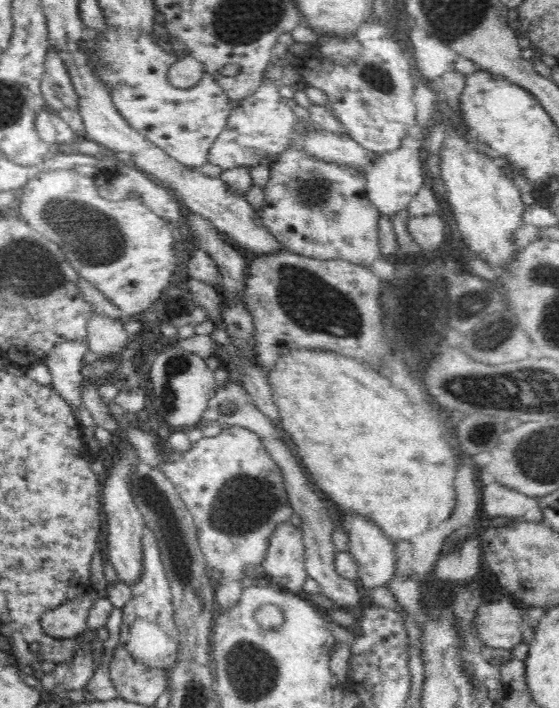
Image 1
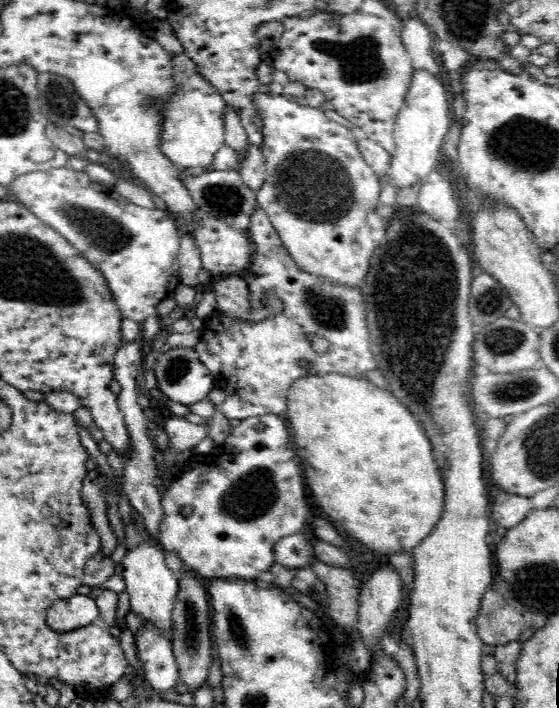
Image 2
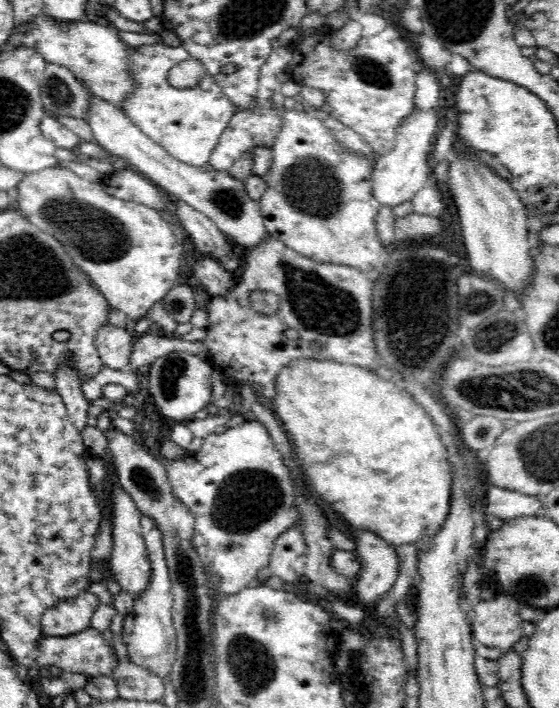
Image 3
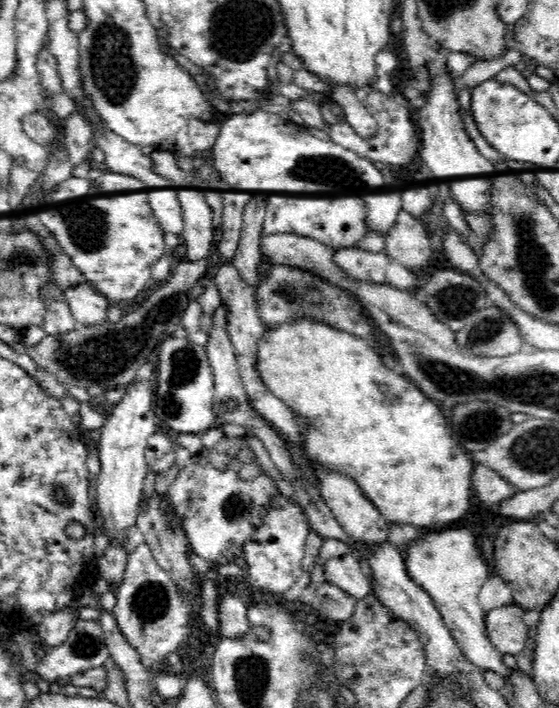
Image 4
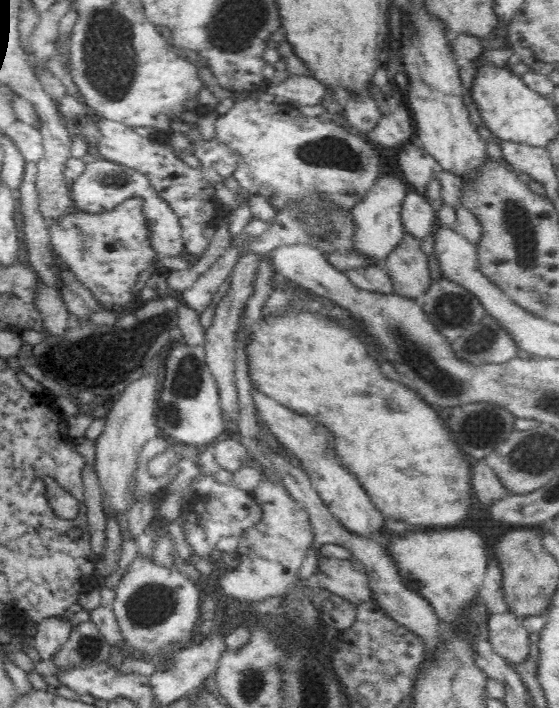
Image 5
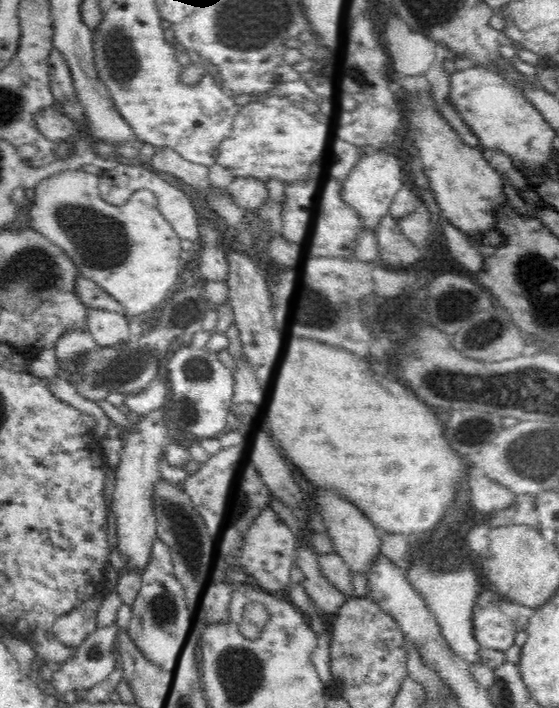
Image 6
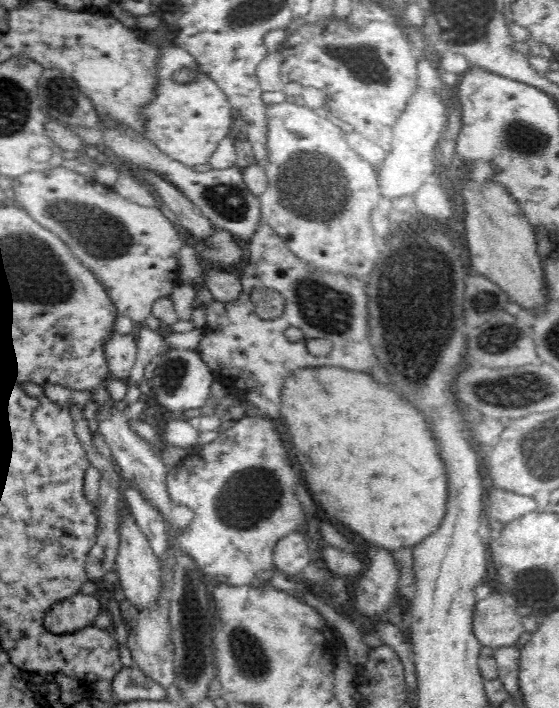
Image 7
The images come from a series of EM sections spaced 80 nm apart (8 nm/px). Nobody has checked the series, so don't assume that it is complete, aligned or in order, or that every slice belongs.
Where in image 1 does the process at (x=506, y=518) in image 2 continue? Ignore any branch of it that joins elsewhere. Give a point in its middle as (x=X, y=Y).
(x=498, y=501)

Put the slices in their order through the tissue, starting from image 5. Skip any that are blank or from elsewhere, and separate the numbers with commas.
5, 4, 6, 1, 3, 7, 2

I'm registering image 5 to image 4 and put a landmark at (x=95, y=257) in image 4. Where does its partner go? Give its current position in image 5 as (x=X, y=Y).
(x=96, y=268)

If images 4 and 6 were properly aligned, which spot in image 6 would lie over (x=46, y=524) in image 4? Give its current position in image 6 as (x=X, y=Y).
(x=57, y=531)

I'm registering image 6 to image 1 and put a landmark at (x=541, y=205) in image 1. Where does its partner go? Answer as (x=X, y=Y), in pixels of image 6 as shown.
(x=533, y=203)

